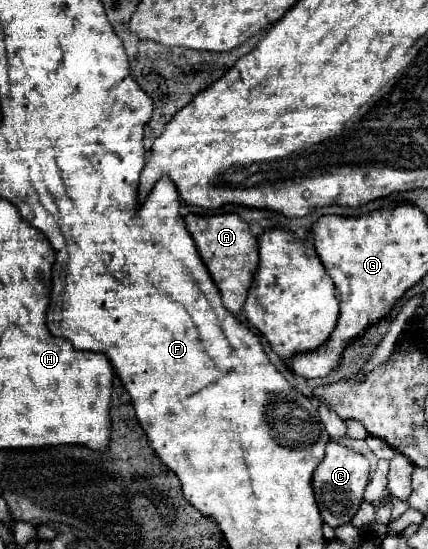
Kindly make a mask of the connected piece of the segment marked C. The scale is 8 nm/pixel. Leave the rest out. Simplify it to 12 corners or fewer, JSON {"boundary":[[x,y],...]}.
{"boundary":[[327,442],[313,476],[325,524],[349,524],[363,502],[369,460]]}

